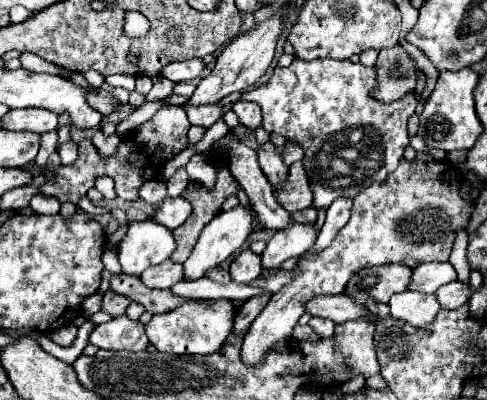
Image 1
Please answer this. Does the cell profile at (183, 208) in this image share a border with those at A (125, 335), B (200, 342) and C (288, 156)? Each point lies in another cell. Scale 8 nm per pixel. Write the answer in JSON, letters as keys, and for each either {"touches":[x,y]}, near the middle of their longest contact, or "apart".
{"A":"apart","B":"apart","C":"apart"}

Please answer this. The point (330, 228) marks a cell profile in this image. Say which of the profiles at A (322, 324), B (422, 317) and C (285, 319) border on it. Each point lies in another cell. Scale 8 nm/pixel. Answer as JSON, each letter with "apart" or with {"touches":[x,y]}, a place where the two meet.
{"A":"apart","B":"apart","C":{"touches":[336,233]}}

